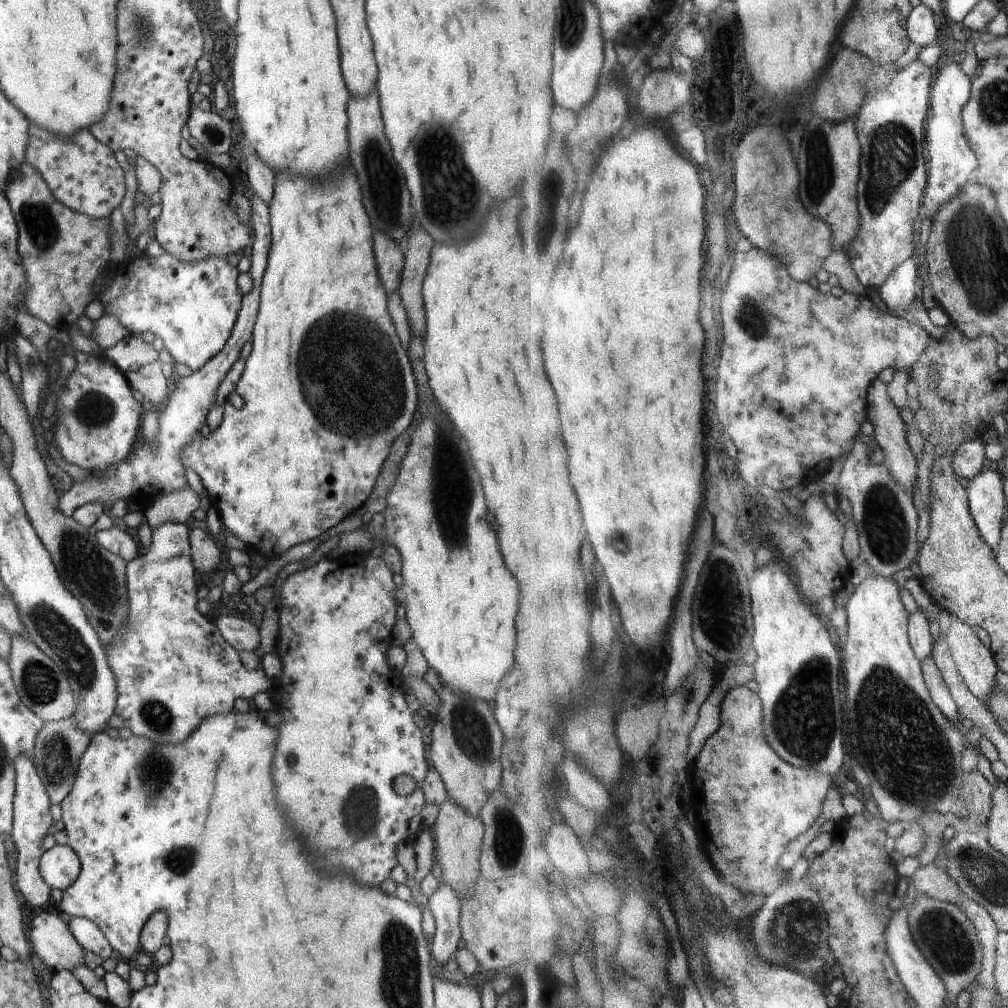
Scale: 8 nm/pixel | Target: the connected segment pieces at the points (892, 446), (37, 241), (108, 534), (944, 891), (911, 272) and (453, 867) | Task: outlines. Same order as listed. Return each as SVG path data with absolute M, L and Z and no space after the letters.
M878 378L872 385L870 398L870 408L868 409L869 419L875 426L875 440L881 445L882 453L885 455L886 466L892 472L892 476L898 480L898 484L910 494L914 496L916 486L918 486L918 459L919 456L912 448L910 440L908 440L908 424L902 419L899 408L894 405L890 396L888 396L888 384L886 380Z
M26 161L22 162L20 172L8 183L5 195L18 226L18 254L22 258L22 268L26 274L24 306L29 314L44 320L49 326L69 330L84 315L86 307L95 300L93 286L96 279L105 276L114 265L110 258L111 218L88 218L60 204L46 186L40 172Z
M112 526L110 530L98 531L95 535L104 548L127 562L134 560L141 553L142 548L137 537L129 530Z
M921 865L913 875L911 883L915 885L920 894L960 906L964 904L964 890L946 869L942 870L935 865Z
M912 257L900 268L896 268L892 276L888 278L887 284L880 290L888 310L898 318L907 317L909 305L919 299L917 282L921 277L918 269L917 259Z
M450 799L439 806L438 817L431 826L436 862L442 869L441 881L454 890L460 902L464 902L468 896L474 896L476 880L481 877L479 858L483 832L481 817L464 812L456 802L450 802Z

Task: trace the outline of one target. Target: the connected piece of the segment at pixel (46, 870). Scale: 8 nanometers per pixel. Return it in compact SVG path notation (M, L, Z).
M56 843L44 851L40 858L39 872L51 889L66 890L76 882L80 874L81 862L70 846Z

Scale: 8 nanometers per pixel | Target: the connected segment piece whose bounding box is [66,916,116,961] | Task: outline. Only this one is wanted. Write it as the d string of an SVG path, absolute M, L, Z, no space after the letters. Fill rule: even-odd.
M82 916L66 918L66 921L72 936L86 951L94 952L96 956L103 958L104 961L116 956L115 950L94 922L82 918Z

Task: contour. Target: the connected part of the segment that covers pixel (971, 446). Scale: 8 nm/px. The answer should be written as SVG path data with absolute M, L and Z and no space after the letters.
M968 440L964 442L958 452L954 454L952 466L955 472L964 478L968 478L970 482L980 476L986 468L986 444L980 440Z

